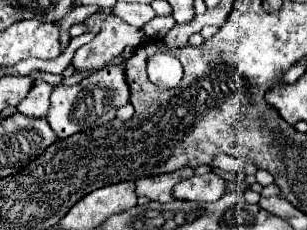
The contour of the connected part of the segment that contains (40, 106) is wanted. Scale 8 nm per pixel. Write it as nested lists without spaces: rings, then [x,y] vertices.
[[[37,79],[27,97],[17,105],[17,111],[27,115],[27,117],[45,117],[49,111],[49,95],[53,87],[47,85],[45,81]]]

